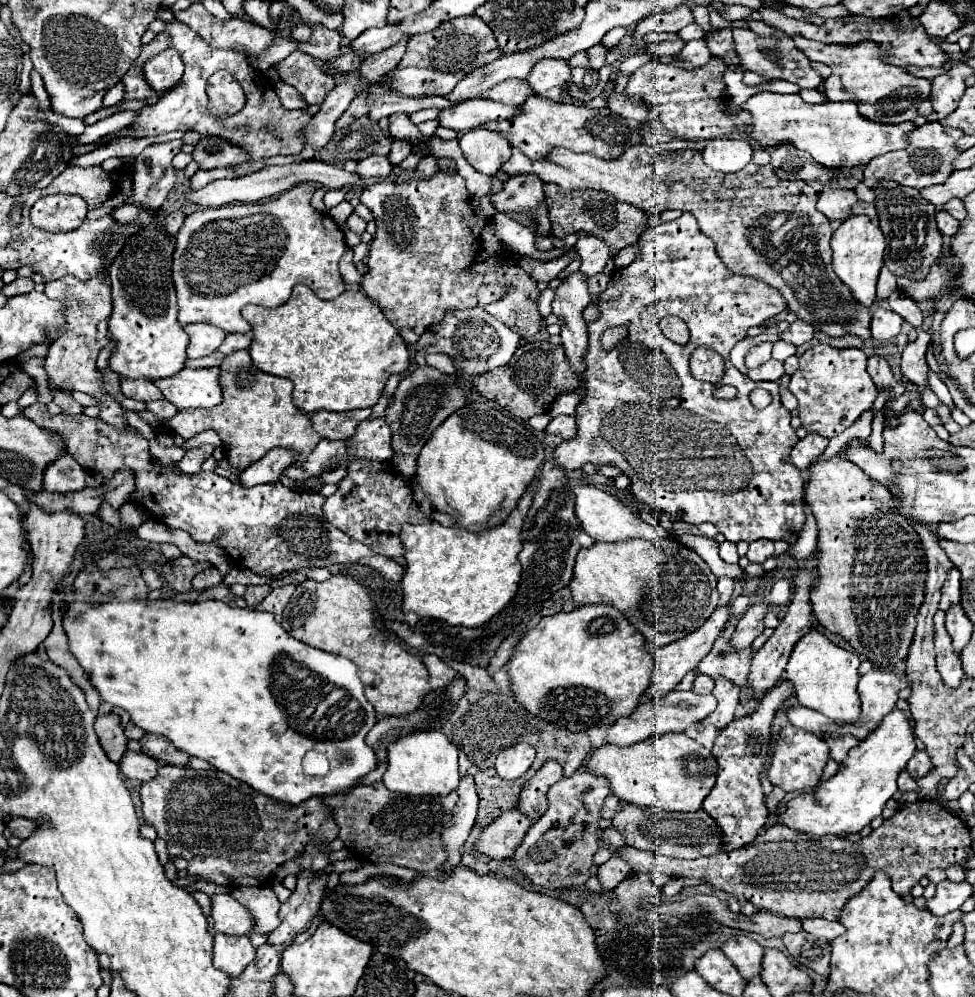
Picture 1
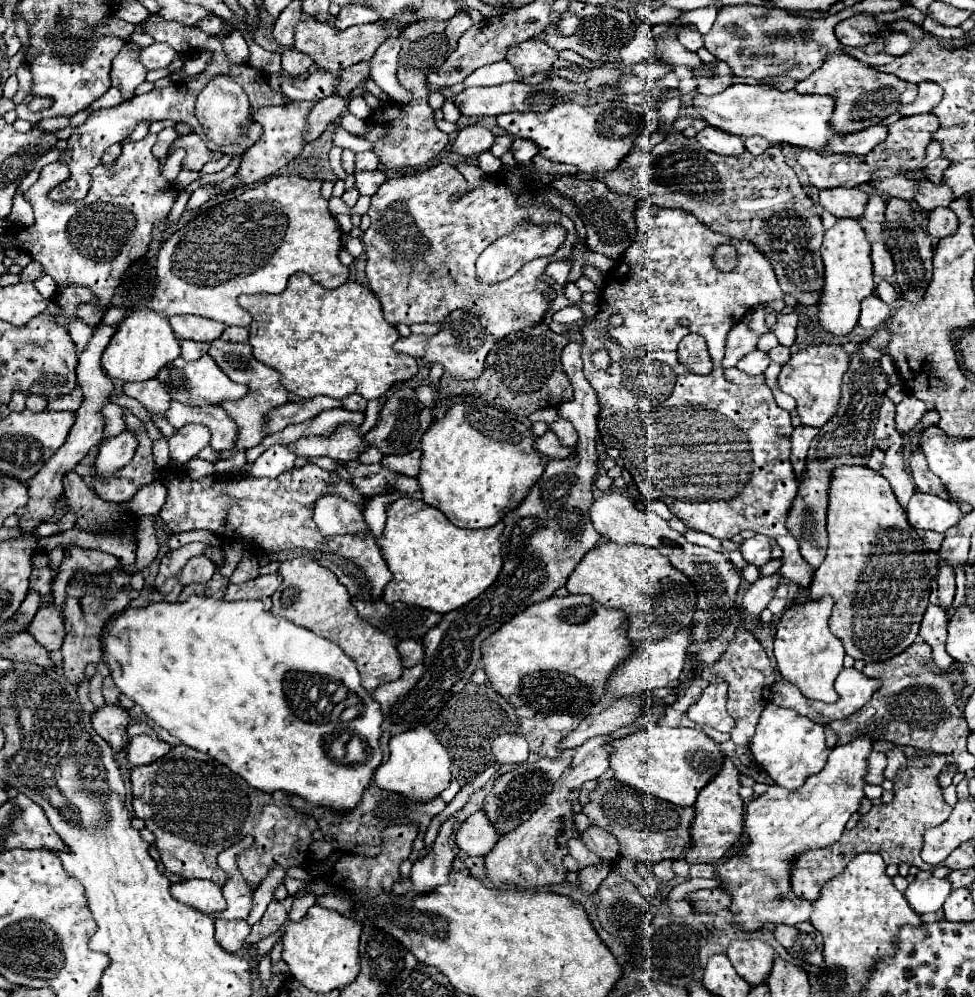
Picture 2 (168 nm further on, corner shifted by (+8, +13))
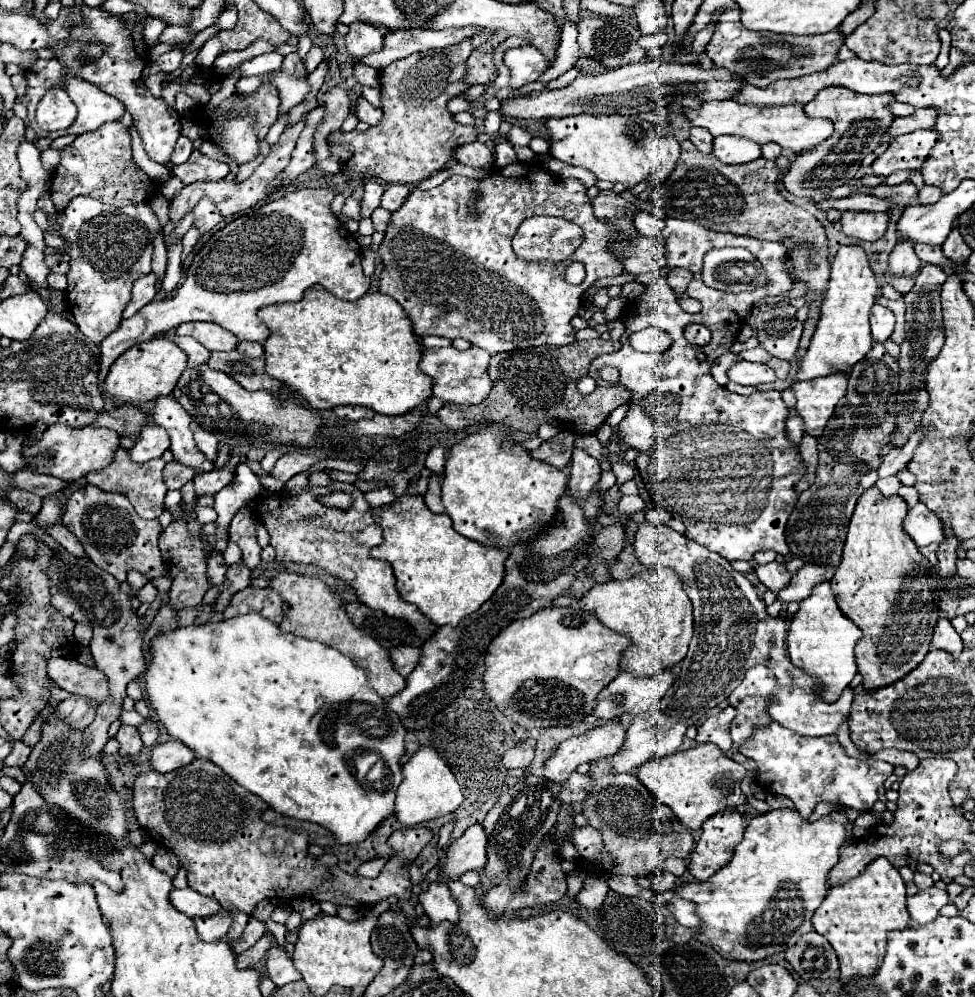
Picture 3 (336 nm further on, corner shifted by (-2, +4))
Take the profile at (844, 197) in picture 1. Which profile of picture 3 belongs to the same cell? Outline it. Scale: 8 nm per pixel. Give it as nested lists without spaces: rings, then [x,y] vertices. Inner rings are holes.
[[[847,212],[841,218],[843,232],[857,240],[875,242],[885,236],[889,224],[887,212]]]

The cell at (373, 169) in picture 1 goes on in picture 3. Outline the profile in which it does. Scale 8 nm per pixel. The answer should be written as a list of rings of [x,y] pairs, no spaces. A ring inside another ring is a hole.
[[[375,176],[365,178],[365,194],[363,194],[363,202],[361,202],[361,214],[365,218],[371,216],[375,208],[379,208],[385,188],[387,188],[387,184],[383,180],[379,180]]]

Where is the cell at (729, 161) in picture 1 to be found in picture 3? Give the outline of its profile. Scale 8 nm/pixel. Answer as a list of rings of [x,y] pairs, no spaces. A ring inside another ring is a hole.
[[[719,136],[713,144],[713,154],[725,164],[747,164],[761,156],[761,146],[749,138]]]

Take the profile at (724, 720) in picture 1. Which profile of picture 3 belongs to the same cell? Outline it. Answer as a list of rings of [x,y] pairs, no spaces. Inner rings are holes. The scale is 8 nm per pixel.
[[[729,706],[725,710],[721,710],[719,714],[707,718],[701,726],[699,726],[699,734],[697,734],[697,744],[707,744],[713,742],[717,744],[723,752],[727,752],[731,748],[731,736],[729,736],[729,724],[735,718],[735,710]]]

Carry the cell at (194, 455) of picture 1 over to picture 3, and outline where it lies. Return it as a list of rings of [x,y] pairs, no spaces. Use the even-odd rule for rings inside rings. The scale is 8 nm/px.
[[[191,422],[191,430],[193,430],[193,438],[199,446],[199,450],[209,458],[209,460],[215,460],[217,456],[217,436],[203,430],[197,422]]]

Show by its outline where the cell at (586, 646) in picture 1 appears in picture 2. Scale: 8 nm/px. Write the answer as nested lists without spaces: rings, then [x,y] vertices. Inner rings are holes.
[[[567,595],[567,597],[549,597],[545,601],[539,601],[539,603],[533,603],[529,605],[523,613],[519,613],[517,617],[513,617],[511,621],[507,621],[505,625],[501,625],[501,629],[497,629],[497,633],[493,633],[481,647],[481,653],[483,653],[483,669],[489,677],[489,683],[493,685],[493,689],[503,695],[511,705],[517,705],[517,707],[531,707],[533,711],[541,713],[541,715],[551,715],[551,713],[567,713],[567,715],[577,715],[577,717],[583,717],[591,711],[593,705],[599,703],[599,699],[603,697],[605,693],[605,685],[609,683],[609,677],[613,675],[613,669],[617,669],[617,665],[621,665],[621,661],[625,661],[625,657],[629,657],[629,653],[635,653],[635,647],[631,645],[631,641],[627,639],[625,635],[627,631],[627,617],[623,611],[617,611],[617,609],[607,609],[603,607],[601,603],[593,601],[589,595]]]

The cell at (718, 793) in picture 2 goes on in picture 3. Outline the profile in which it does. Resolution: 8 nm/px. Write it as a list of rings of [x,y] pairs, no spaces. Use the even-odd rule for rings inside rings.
[[[731,810],[709,818],[701,828],[701,838],[691,852],[689,872],[697,880],[707,880],[733,858],[735,846],[743,840],[743,816]]]

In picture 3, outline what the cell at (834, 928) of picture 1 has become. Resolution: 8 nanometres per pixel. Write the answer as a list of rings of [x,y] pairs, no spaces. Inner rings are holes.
[[[771,810],[767,814],[755,816],[745,828],[745,838],[737,844],[733,860],[705,882],[679,884],[673,892],[693,902],[695,914],[701,926],[695,930],[695,938],[711,946],[717,954],[735,962],[757,962],[771,954],[787,950],[803,934],[811,932],[811,918],[821,906],[827,894],[827,874],[839,862],[839,848],[845,842],[845,812],[831,812],[817,822],[803,820],[797,810]]]

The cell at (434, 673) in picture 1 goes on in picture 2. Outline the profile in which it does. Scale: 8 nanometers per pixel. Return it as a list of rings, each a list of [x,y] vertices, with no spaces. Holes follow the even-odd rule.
[[[413,639],[401,641],[397,645],[397,649],[401,653],[401,659],[403,659],[405,667],[415,667],[425,659],[425,647],[419,641],[413,641]]]

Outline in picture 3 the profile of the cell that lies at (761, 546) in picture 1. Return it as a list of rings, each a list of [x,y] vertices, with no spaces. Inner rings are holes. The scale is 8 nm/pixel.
[[[771,562],[771,564],[765,564],[765,566],[757,566],[755,568],[755,574],[759,578],[759,582],[763,586],[767,586],[771,592],[779,592],[783,590],[783,586],[787,586],[787,582],[791,580],[791,574],[787,572],[787,568],[779,562]]]

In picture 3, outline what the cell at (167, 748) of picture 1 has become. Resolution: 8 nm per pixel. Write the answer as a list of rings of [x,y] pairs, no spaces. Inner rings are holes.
[[[147,718],[147,722],[143,722],[143,726],[139,726],[139,734],[145,746],[153,746],[157,736],[159,736],[159,724],[151,718]]]

